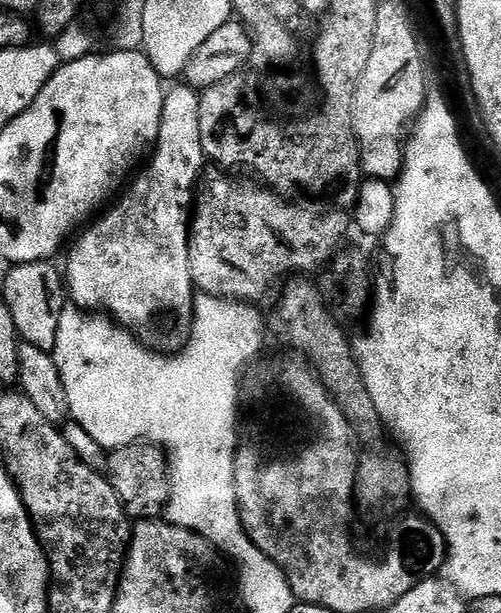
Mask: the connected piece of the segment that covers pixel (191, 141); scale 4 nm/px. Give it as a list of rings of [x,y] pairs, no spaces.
[[[184,83],[178,85],[178,89],[170,88],[165,94],[157,144],[144,166],[146,169],[141,174],[138,172],[132,178],[133,186],[131,181],[128,188],[116,198],[115,203],[110,204],[80,234],[82,237],[77,242],[74,240],[68,246],[69,258],[66,259],[65,265],[63,264],[63,280],[68,296],[76,308],[82,311],[100,311],[108,315],[121,328],[128,329],[142,345],[146,345],[155,353],[166,355],[180,353],[189,342],[193,330],[195,290],[189,262],[189,231],[195,194],[203,177],[201,168],[207,165],[199,135],[201,99],[198,90],[190,89]]]

